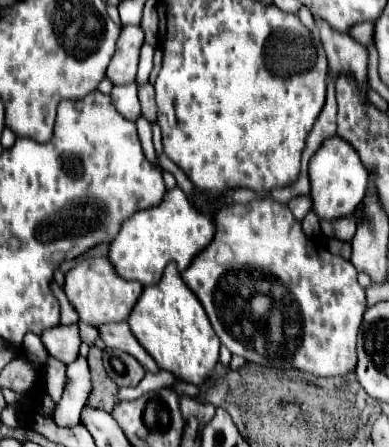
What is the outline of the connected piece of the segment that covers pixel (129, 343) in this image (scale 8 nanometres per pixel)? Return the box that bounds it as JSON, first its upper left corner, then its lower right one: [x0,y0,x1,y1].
[97,321,157,373]

